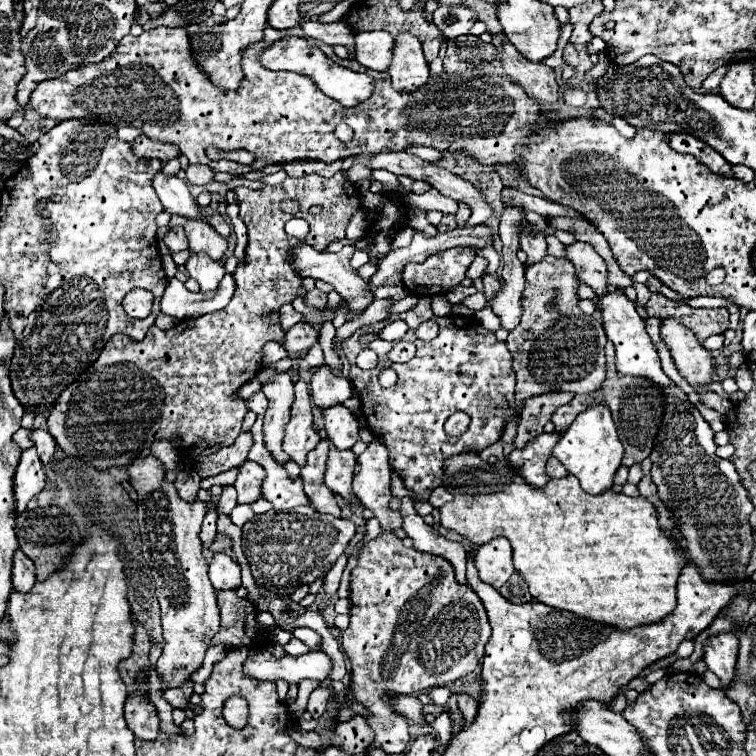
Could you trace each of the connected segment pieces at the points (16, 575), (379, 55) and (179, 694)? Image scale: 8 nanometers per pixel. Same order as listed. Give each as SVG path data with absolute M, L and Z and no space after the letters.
M17 550L13 556L13 588L17 592L29 592L33 584L35 584L35 566L21 550Z
M373 30L373 32L359 32L355 36L357 62L371 70L387 72L391 62L391 48L393 48L393 36L389 32Z
M185 684L183 688L169 688L163 692L163 698L173 706L173 708L189 708L191 706L191 696L193 696L193 684Z

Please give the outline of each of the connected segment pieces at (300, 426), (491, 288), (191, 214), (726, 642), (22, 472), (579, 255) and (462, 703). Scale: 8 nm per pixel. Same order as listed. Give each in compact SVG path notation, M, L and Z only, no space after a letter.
M305 380L295 382L295 402L291 406L291 420L285 430L283 450L299 464L305 466L305 456L319 444L319 434L313 430L311 396Z
M483 274L483 286L485 286L485 296L491 298L499 288L501 288L501 282L499 282L499 274Z
M159 172L153 178L153 188L155 188L159 200L163 202L165 212L179 214L185 218L195 218L195 220L207 220L205 216L201 216L199 206L193 200L193 196L189 194L185 180L181 180L179 176L167 176L167 174Z
M735 632L713 634L703 644L703 662L713 674L717 674L723 688L729 688L733 682L737 650L739 650L739 640Z
M29 448L21 454L15 478L13 478L13 490L15 490L15 516L19 516L27 502L37 496L45 488L45 472L41 466L41 460L35 452L35 448Z
M573 242L571 246L565 246L565 258L573 262L577 278L591 286L597 296L607 292L607 264L591 244Z
M457 692L457 704L459 704L459 710L465 716L465 722L471 722L477 714L477 702L465 692Z

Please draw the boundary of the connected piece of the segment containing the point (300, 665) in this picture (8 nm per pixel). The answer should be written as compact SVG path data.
M267 648L251 650L245 664L243 674L257 680L287 680L299 684L305 678L325 680L331 670L331 660L323 652L311 652L305 656L283 656L275 658Z

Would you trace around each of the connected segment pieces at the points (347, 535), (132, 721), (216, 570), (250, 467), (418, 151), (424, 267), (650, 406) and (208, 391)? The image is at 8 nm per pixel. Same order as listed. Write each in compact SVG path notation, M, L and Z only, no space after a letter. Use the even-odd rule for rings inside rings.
M299 506L289 512L271 510L257 514L243 526L243 554L259 586L275 596L291 596L299 586L325 578L353 536L355 524L351 520L319 514L313 506Z
M139 694L125 702L125 720L129 730L139 740L155 740L159 736L159 718L155 704L143 696L139 698Z
M215 554L209 564L209 578L215 590L237 590L241 586L241 568L227 554Z
M243 462L243 466L239 466L239 476L235 480L235 488L237 488L237 502L239 504L253 504L257 502L263 494L261 494L261 484L265 480L265 470L257 464L257 462Z
M411 146L411 148L407 148L407 152L409 152L409 154L415 154L415 156L419 156L419 158L423 158L423 160L429 160L429 162L439 162L439 160L443 160L443 154L441 154L439 150L435 150L435 148Z
M465 246L433 254L425 264L407 264L403 270L403 284L413 296L425 296L425 292L427 296L447 294L453 286L461 284L475 256L477 250Z
M607 342L605 352L607 352L607 378L605 378L603 386L591 394L575 396L571 404L561 406L553 414L551 422L555 424L555 430L559 434L563 434L571 426L573 418L577 418L579 412L587 410L587 406L593 406L593 404L609 406L609 410L613 414L613 422L615 422L619 438L621 438L621 444L625 446L623 464L633 466L637 462L643 462L653 450L653 440L655 440L655 434L659 432L659 422L663 418L663 394L659 394L659 386L651 386L651 382L647 382L645 378L631 378L631 376L617 372L613 342Z
M337 172L331 178L323 178L317 174L309 174L303 178L285 178L279 186L263 186L261 190L251 190L245 186L235 188L239 216L247 226L247 248L245 248L245 262L235 270L235 294L231 302L217 312L211 312L201 318L183 320L183 324L175 324L171 330L159 330L151 326L149 332L141 342L135 342L123 334L111 336L105 344L99 358L83 372L59 398L49 412L47 426L53 434L55 442L71 456L79 456L83 462L93 464L99 470L107 470L111 466L127 466L133 458L141 456L141 450L151 446L155 436L169 436L181 434L181 446L187 450L189 446L197 444L199 440L219 440L223 446L231 446L241 432L243 418L247 414L245 400L237 400L235 392L239 386L249 382L257 370L261 368L263 346L267 342L285 344L285 330L279 322L263 322L263 316L269 312L279 312L283 304L293 302L297 296L305 298L307 290L303 288L299 274L287 266L287 254L291 254L291 246L299 242L297 238L289 238L285 234L285 222L289 222L289 214L281 212L279 204L283 200L295 198L301 202L301 216L307 214L309 220L309 234L305 242L315 250L323 252L331 242L345 238L345 228L349 224L351 214L361 208L361 198L357 196L357 188ZM311 206L321 206L321 214L311 214Z

